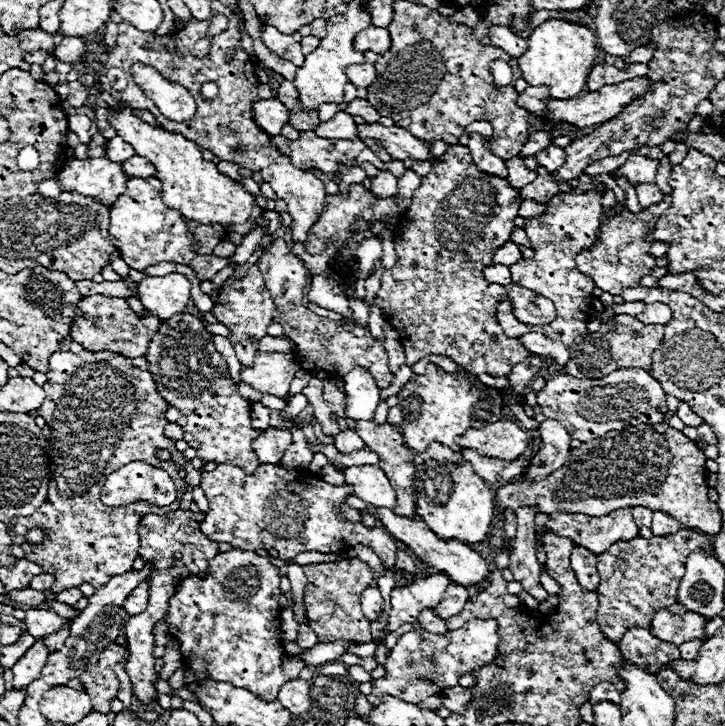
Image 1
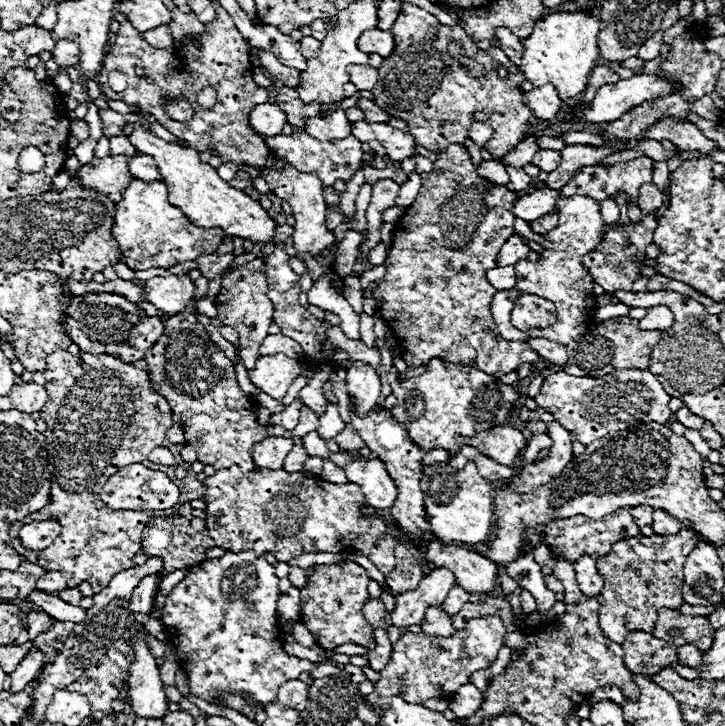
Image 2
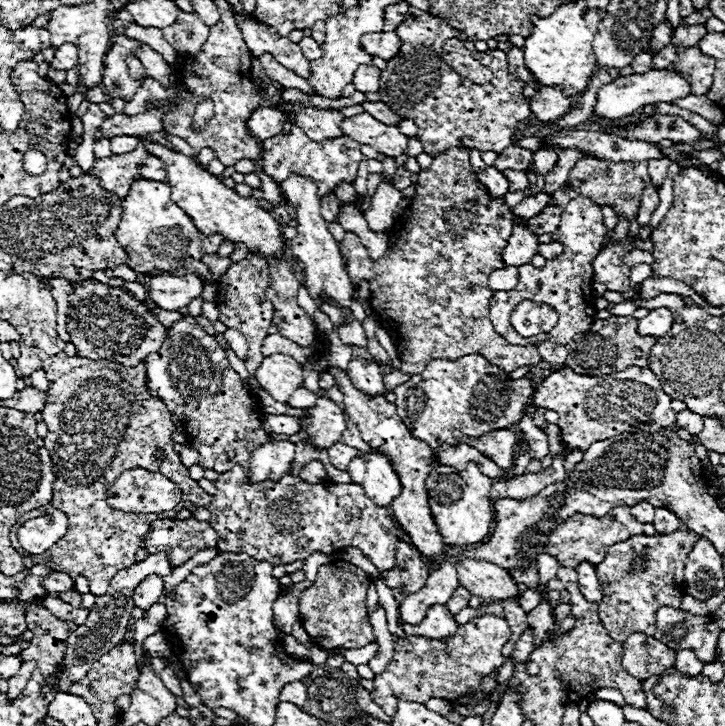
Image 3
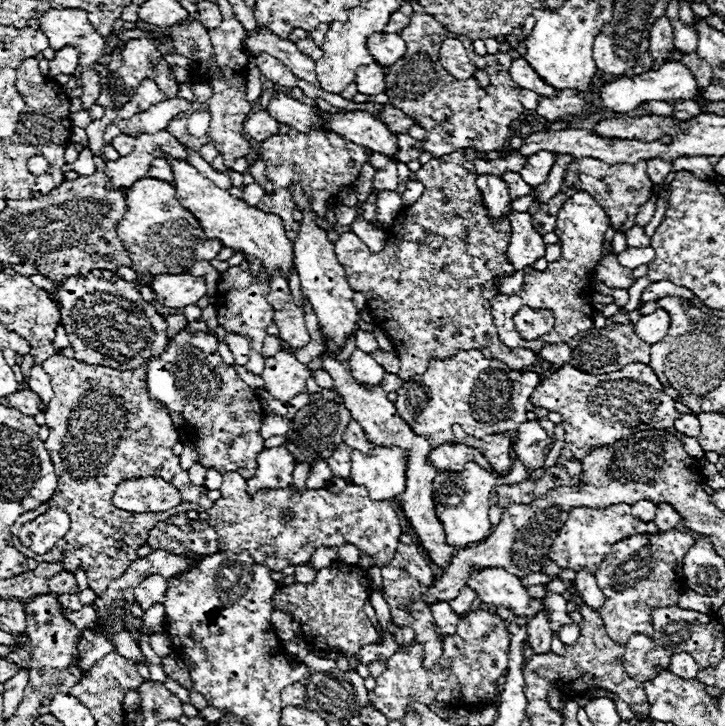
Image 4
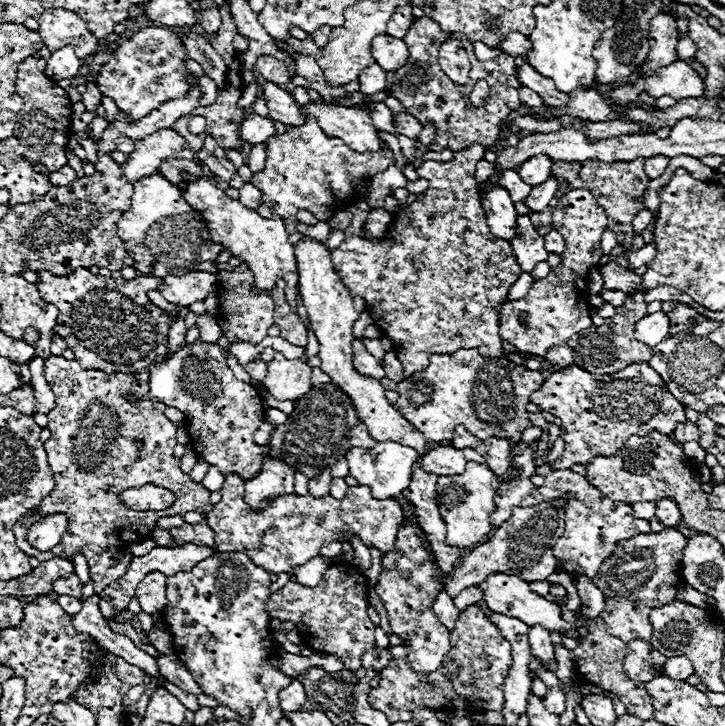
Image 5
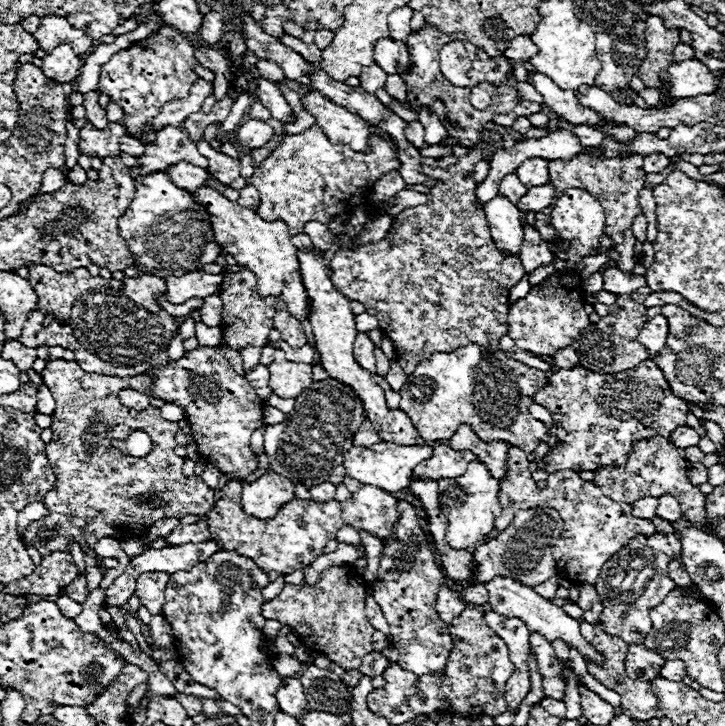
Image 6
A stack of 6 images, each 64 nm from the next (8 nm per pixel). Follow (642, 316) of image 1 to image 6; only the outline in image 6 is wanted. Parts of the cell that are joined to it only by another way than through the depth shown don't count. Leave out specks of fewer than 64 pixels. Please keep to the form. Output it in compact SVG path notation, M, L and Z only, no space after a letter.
M662 314L646 320L638 332L638 340L648 348L650 356L654 356L656 352L660 352L660 348L664 348L666 338L668 338L668 320Z

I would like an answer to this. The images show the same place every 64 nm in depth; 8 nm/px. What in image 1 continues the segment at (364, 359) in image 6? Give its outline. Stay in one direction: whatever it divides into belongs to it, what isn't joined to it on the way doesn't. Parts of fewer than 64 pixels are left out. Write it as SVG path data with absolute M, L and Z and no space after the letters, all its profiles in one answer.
M352 368L344 376L346 390L346 416L352 420L372 420L380 402L380 388L364 368Z

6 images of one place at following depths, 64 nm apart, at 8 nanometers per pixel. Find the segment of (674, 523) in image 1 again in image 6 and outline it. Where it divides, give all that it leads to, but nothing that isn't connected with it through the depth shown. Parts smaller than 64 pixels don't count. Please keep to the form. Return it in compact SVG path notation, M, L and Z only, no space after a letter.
M670 494L660 496L660 498L658 498L658 510L656 510L656 516L660 516L662 520L668 520L668 522L680 520L682 514L680 514L680 504L676 502L676 498L670 496Z

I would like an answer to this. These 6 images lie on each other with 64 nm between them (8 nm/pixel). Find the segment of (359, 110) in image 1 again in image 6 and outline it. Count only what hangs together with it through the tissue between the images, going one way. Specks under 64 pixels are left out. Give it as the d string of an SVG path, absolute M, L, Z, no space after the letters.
M418 120L408 122L406 128L404 128L404 134L406 134L408 142L412 142L416 148L426 148L426 144L424 144L424 128L422 128L422 124Z

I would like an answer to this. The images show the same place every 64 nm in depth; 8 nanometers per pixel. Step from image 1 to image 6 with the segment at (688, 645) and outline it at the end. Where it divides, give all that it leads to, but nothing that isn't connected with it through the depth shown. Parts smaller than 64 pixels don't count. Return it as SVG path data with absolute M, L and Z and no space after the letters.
M668 660L660 670L660 676L664 676L666 680L684 680L688 674L682 660Z

